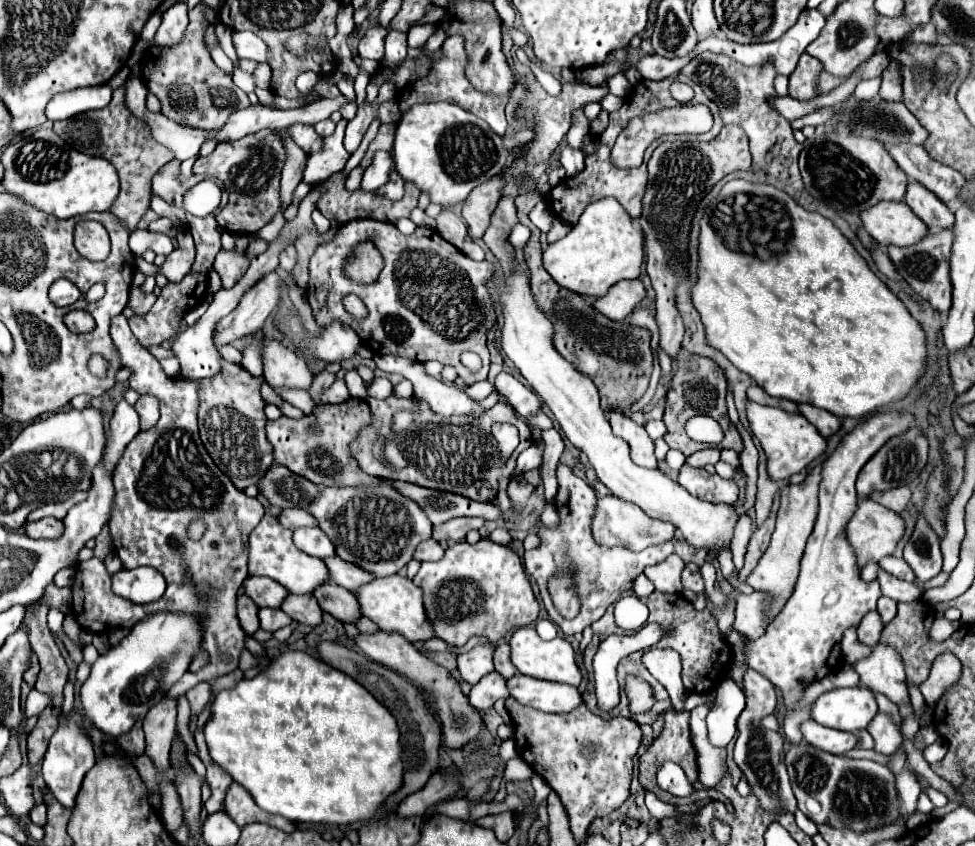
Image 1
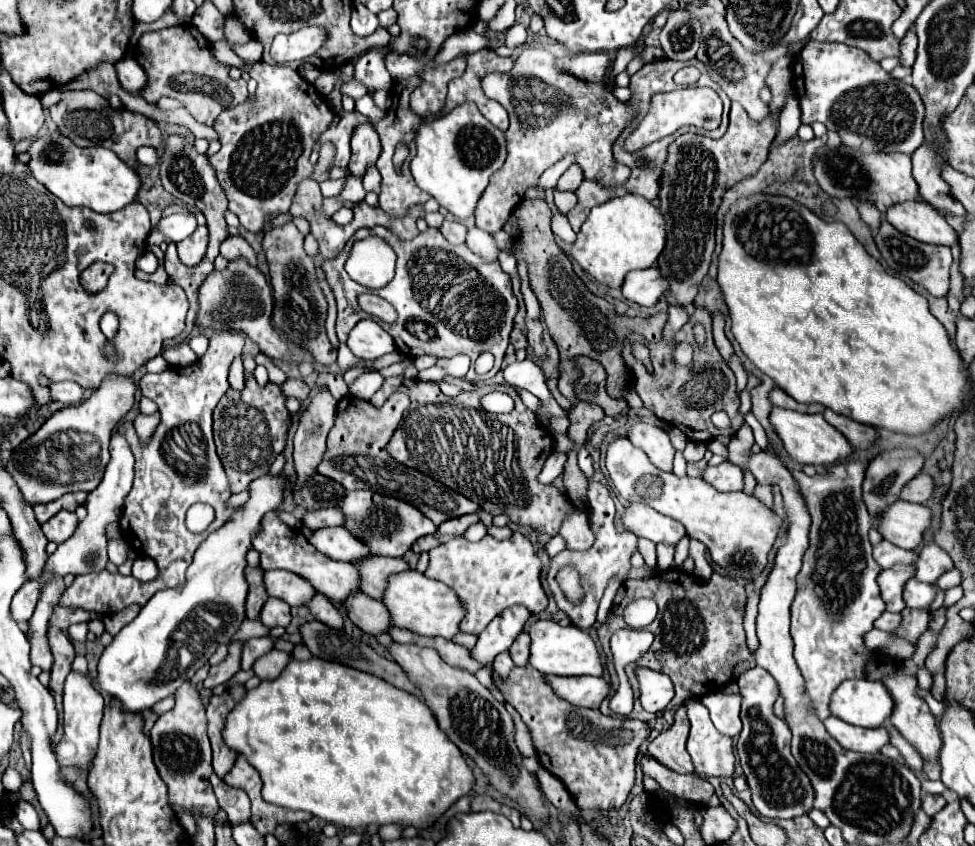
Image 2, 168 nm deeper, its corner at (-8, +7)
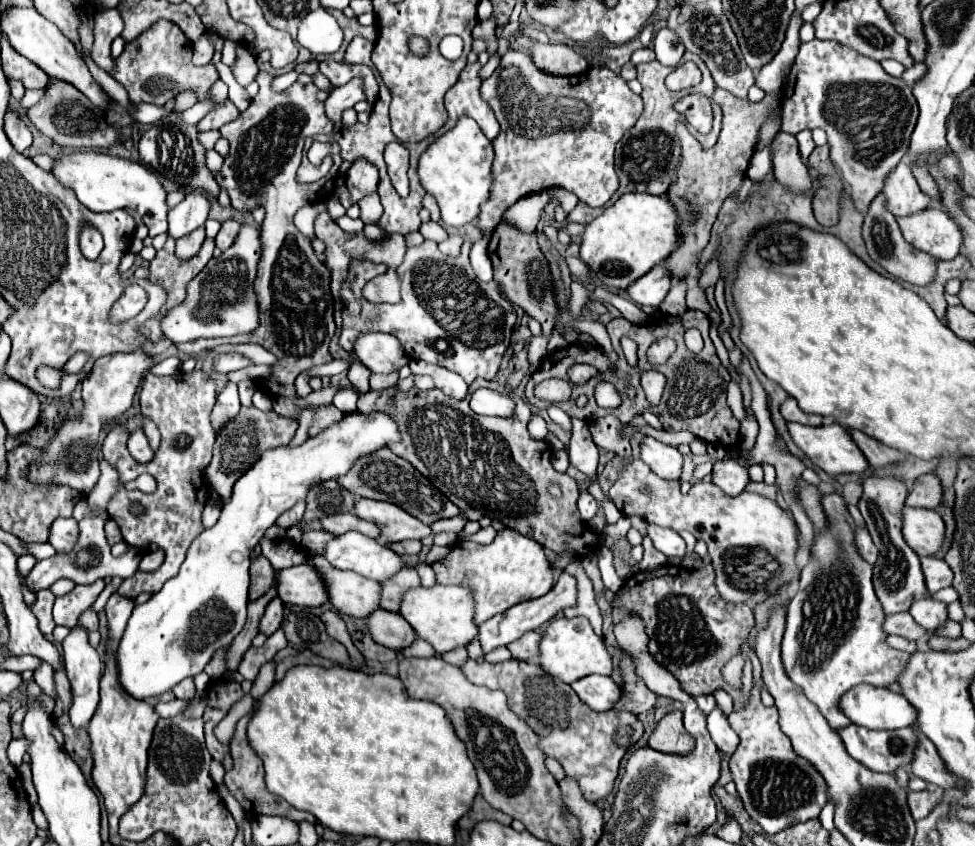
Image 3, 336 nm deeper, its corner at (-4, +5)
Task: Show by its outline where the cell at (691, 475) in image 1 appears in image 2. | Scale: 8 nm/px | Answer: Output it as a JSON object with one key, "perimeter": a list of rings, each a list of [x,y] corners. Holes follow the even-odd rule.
{"perimeter":[[[728,460],[720,466],[706,466],[702,472],[702,478],[712,484],[718,492],[738,492],[744,488],[744,476],[742,470]]]}

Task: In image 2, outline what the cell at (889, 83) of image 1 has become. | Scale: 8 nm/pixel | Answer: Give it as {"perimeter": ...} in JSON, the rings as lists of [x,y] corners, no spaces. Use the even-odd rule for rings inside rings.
{"perimeter":[[[906,32],[906,36],[902,38],[900,42],[900,64],[902,66],[912,66],[914,64],[914,58],[916,58],[916,46],[918,46],[918,40],[912,32]]]}

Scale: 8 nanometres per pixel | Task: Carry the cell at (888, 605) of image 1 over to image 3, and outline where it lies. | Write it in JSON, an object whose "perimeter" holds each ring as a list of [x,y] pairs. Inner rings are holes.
{"perimeter":[[[870,476],[864,480],[864,496],[858,504],[866,526],[872,534],[872,540],[878,548],[878,560],[874,564],[874,590],[876,596],[884,608],[886,614],[898,614],[906,612],[914,598],[926,598],[928,590],[924,584],[924,574],[920,570],[920,558],[918,554],[906,544],[902,536],[902,508],[906,500],[906,486],[900,480],[894,478],[876,478]]]}

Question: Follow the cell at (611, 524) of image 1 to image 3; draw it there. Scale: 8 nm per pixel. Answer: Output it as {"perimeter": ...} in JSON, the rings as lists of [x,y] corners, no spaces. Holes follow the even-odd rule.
{"perimeter":[[[648,524],[648,536],[652,538],[654,546],[666,554],[668,558],[672,556],[684,556],[686,554],[686,542],[680,538],[678,532],[670,530],[670,528],[660,528],[654,524]]]}

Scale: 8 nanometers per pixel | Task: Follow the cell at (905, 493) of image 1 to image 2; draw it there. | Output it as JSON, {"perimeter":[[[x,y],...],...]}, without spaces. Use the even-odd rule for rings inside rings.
{"perimeter":[[[918,474],[916,478],[912,478],[902,490],[900,490],[900,498],[906,500],[906,502],[918,502],[918,504],[924,504],[930,494],[932,494],[932,488],[934,488],[934,482],[928,474]]]}

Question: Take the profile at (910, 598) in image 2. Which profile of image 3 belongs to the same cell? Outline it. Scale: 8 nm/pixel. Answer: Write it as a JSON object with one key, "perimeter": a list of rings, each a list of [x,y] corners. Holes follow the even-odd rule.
{"perimeter":[[[932,596],[914,602],[908,612],[930,634],[934,634],[936,630],[940,630],[946,624],[946,620],[948,620],[946,606],[942,602],[938,602],[938,600],[934,600]]]}

